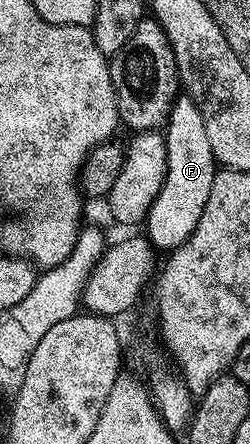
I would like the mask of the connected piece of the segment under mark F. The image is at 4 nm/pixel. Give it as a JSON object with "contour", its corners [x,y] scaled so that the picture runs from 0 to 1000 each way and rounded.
{"contour":[[[748,214],[708,216],[692,227],[672,279],[652,284],[648,297],[664,322],[664,403],[648,412],[648,430],[632,430],[632,448],[616,448],[592,477],[584,532],[608,545],[612,563],[684,565],[748,538],[776,511],[792,511],[824,448],[840,448],[840,421],[856,421],[872,374],[856,340],[840,340],[840,311],[824,306],[824,277],[808,277],[808,250],[792,250]]]}

